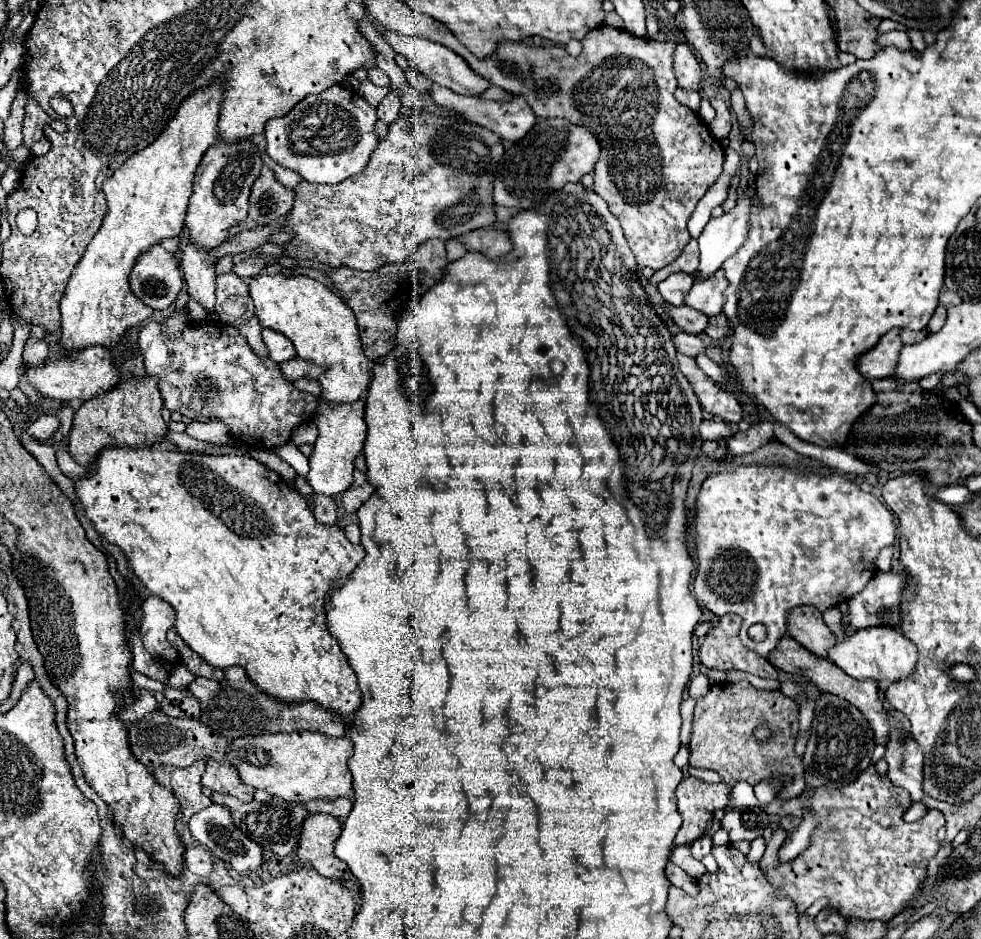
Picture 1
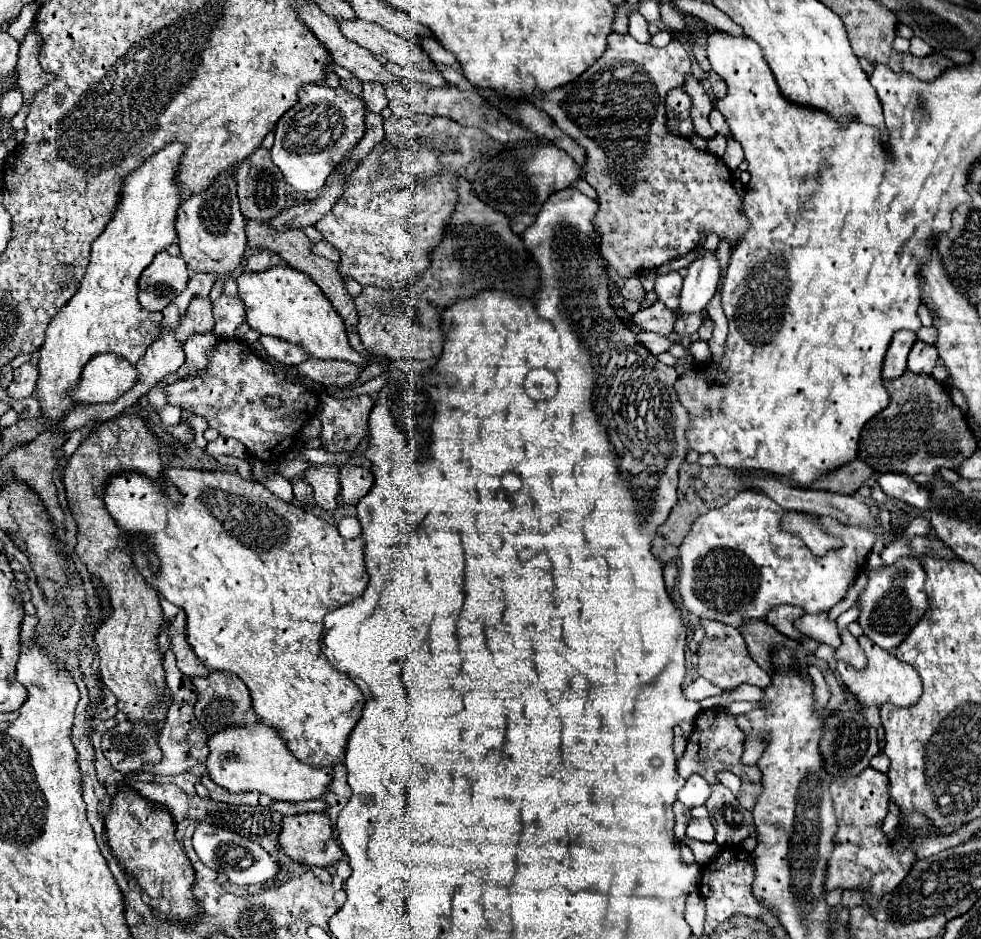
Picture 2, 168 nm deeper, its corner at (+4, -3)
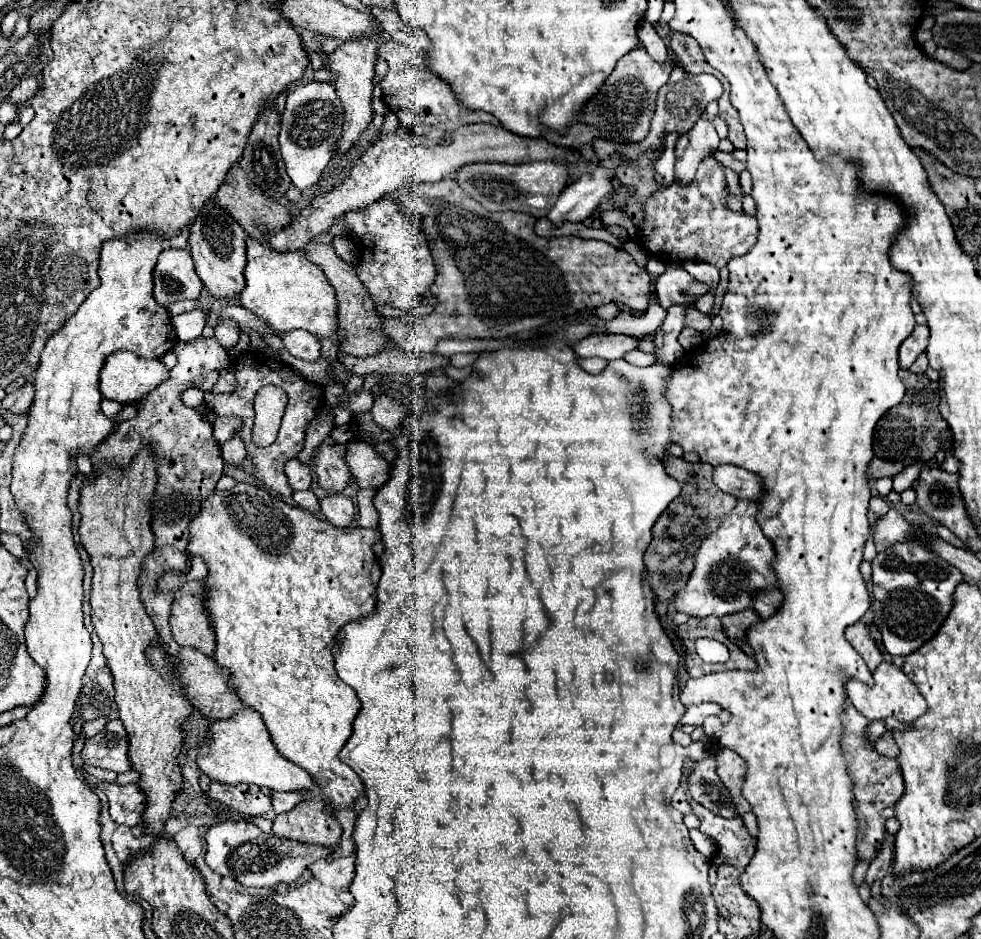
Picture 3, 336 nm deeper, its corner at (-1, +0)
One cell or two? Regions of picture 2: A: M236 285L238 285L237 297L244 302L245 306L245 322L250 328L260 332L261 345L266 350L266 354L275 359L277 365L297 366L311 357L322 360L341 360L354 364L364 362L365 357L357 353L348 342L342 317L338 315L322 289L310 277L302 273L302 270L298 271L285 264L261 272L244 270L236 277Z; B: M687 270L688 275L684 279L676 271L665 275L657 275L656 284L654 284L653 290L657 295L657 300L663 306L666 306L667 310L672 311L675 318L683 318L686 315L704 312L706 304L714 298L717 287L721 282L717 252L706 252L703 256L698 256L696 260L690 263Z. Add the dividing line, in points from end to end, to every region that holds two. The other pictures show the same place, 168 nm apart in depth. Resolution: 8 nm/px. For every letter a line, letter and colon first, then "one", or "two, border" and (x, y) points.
A: two, border (261, 335), (273, 335), (300, 344), (311, 356)
B: two, border (683, 279), (677, 307), (672, 311)

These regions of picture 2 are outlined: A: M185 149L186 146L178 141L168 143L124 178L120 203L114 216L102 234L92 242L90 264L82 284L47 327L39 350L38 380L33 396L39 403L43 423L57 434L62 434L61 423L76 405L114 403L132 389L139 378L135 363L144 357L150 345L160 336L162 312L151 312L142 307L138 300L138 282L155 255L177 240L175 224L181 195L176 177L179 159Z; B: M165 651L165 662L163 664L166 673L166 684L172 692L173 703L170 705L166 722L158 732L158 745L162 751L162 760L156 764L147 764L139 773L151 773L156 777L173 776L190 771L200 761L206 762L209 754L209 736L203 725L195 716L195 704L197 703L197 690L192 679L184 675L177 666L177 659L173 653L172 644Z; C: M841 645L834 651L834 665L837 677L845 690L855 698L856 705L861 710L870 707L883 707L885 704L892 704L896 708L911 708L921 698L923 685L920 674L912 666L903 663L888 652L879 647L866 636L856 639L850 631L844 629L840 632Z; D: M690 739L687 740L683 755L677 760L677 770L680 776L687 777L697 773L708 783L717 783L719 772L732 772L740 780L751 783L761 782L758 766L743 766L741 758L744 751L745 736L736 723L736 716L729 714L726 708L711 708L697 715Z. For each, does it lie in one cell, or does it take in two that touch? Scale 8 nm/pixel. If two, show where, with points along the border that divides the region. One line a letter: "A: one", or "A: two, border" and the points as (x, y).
A: two, border (134, 364), (115, 352), (96, 354), (83, 367), (78, 385), (69, 393), (79, 403)
B: one
C: two, border (859, 639), (858, 644), (866, 658), (864, 667), (856, 669), (843, 660), (836, 661)
D: one

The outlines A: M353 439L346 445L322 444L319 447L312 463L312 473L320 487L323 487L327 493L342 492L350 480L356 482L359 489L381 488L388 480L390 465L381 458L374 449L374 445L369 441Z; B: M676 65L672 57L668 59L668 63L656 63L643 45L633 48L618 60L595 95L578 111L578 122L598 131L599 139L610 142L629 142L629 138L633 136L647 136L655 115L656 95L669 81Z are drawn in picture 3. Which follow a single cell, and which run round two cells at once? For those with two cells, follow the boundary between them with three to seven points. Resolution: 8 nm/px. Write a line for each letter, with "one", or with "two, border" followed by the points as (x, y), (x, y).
A: two, border (346, 445), (343, 459), (349, 469), (351, 479)
B: one

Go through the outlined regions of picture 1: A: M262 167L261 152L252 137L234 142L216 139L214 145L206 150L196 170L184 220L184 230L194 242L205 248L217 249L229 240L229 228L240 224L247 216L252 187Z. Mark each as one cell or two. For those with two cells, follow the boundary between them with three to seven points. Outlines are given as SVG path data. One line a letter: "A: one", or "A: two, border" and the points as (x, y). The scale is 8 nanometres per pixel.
A: one

